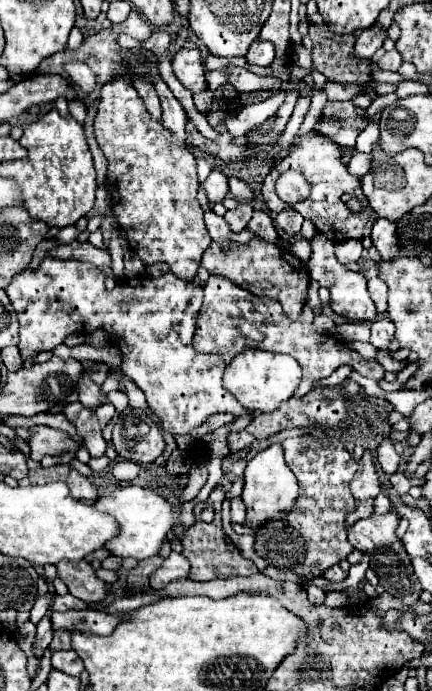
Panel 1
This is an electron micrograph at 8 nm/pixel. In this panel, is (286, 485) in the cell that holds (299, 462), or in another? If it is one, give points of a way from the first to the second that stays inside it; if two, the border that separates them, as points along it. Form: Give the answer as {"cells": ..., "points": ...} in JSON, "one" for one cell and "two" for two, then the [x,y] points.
{"cells":"two","points":[[255,530],[271,518],[279,518],[282,513],[292,509],[299,495],[299,485],[294,472],[286,463],[285,449],[282,444]]}

